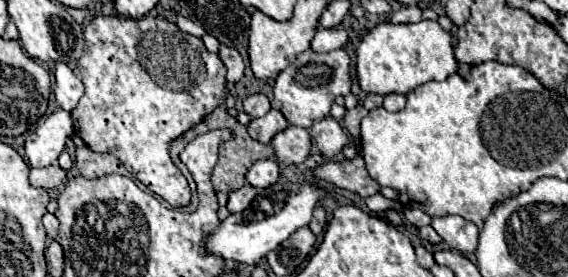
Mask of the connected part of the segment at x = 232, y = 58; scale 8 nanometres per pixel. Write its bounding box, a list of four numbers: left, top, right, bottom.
[220,45,244,83]

